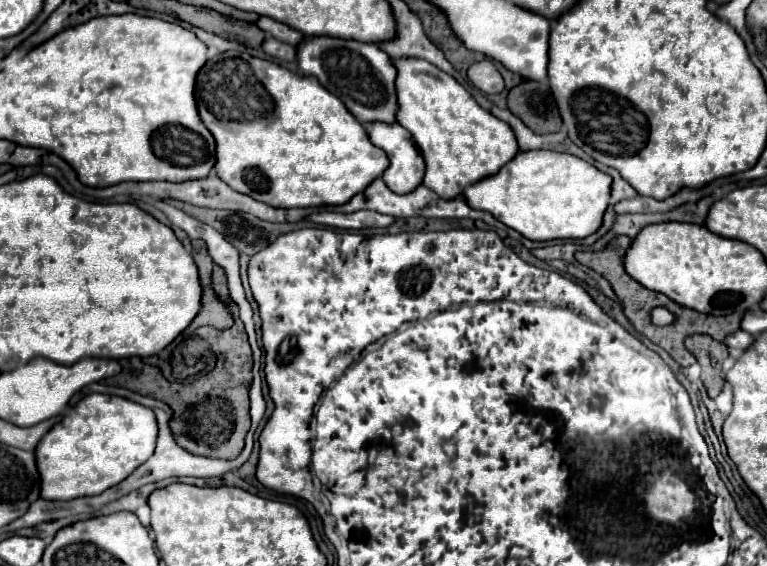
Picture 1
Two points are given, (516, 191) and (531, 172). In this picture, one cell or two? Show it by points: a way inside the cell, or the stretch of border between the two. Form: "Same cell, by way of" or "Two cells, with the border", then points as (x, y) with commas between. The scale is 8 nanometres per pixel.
Same cell, by way of (513, 188)

